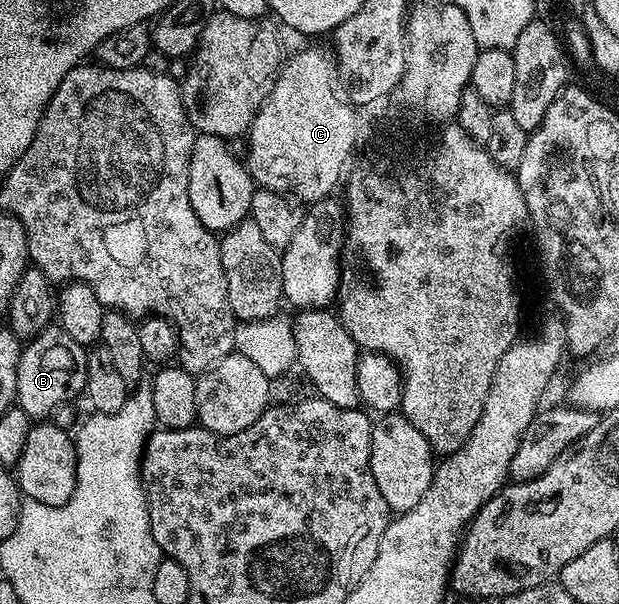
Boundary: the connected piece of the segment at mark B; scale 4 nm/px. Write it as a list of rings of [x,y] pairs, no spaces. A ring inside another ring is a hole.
[[[60,326],[45,328],[21,349],[16,407],[22,408],[33,422],[52,417],[57,408],[68,405],[84,393],[88,357],[86,345],[75,342],[75,338],[71,338]]]

